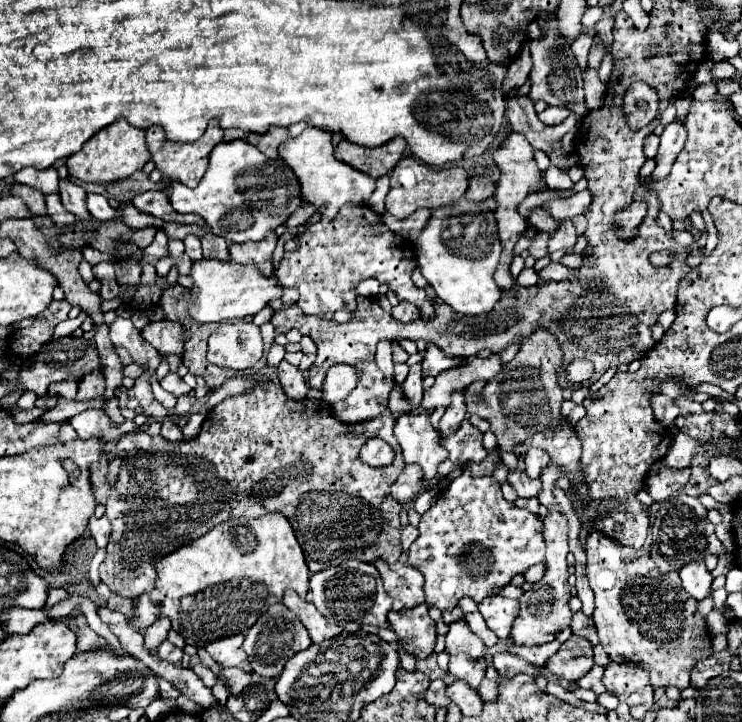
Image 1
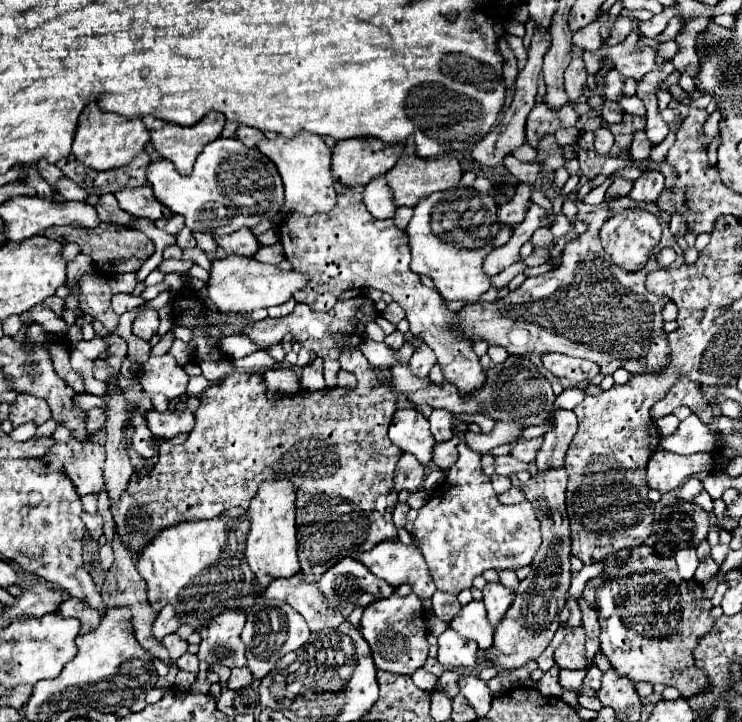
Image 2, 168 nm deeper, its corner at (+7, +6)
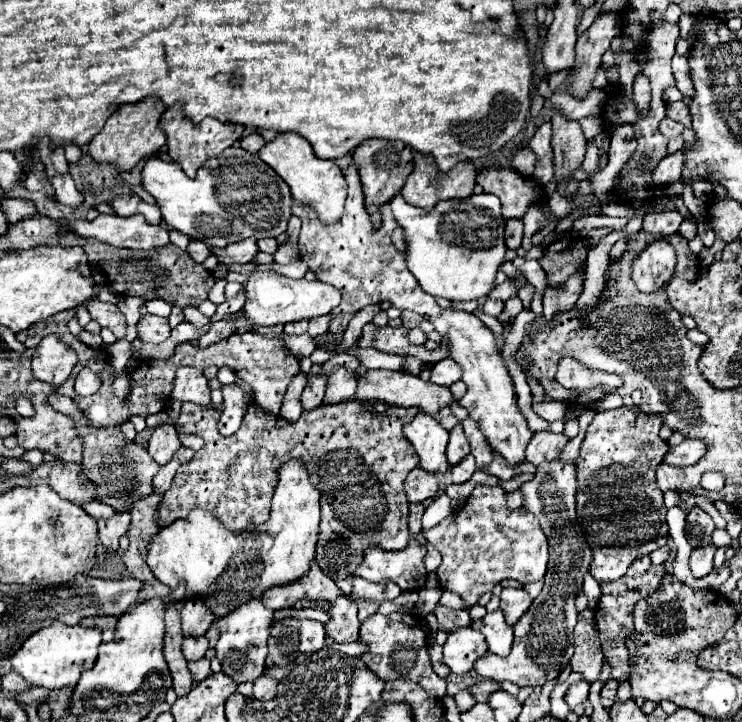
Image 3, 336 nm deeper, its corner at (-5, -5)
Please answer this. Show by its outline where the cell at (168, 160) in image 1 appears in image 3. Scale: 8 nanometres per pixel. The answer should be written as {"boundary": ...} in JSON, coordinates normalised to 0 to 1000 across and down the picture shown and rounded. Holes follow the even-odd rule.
{"boundary":[[[235,144],[229,147],[224,155],[221,155],[221,163],[218,163],[218,177],[226,188],[226,213],[232,216],[235,224],[240,224],[245,230],[245,235],[261,247],[264,244],[264,235],[286,216],[294,216],[299,213],[305,205],[310,205],[315,197],[323,194],[326,183],[329,183],[329,175],[323,172],[307,172],[307,169],[296,169],[291,163],[275,163],[270,172],[259,172],[253,166],[253,161],[248,161],[248,152],[245,152],[245,144]]]}

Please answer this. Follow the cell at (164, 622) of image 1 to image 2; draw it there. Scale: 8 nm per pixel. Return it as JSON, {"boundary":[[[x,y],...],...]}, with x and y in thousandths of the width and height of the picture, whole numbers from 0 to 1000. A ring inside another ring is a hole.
{"boundary":[[[226,838],[226,841],[221,841],[216,849],[213,849],[213,855],[210,855],[210,860],[205,863],[205,882],[213,882],[213,888],[221,882],[221,880],[226,880],[226,877],[235,877],[237,871],[240,871],[240,855],[237,855],[237,846]]]}

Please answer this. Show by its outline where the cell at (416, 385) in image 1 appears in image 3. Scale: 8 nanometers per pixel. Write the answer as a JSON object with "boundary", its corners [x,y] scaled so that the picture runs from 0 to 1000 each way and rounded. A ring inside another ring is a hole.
{"boundary":[[[601,496],[593,504],[585,504],[582,518],[580,518],[580,529],[590,532],[590,535],[606,535],[609,529],[617,529],[623,524],[623,510],[609,499]]]}

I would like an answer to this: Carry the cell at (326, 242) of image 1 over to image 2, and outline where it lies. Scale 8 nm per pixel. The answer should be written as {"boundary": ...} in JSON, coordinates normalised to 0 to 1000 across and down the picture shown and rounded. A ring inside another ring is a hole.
{"boundary":[[[453,253],[453,262],[456,281],[445,295],[426,295],[420,301],[391,295],[377,309],[377,334],[383,339],[385,361],[396,375],[418,384],[415,395],[404,400],[404,406],[396,406],[396,414],[412,420],[420,431],[445,431],[456,411],[469,400],[512,400],[528,409],[528,414],[547,431],[553,461],[566,467],[588,489],[588,503],[596,508],[598,525],[612,530],[623,547],[650,536],[655,517],[636,486],[636,475],[612,467],[604,456],[604,445],[615,445],[615,434],[604,431],[593,406],[571,398],[566,384],[553,373],[547,320],[536,317],[528,303],[501,301],[488,278],[488,259],[469,262]]]}

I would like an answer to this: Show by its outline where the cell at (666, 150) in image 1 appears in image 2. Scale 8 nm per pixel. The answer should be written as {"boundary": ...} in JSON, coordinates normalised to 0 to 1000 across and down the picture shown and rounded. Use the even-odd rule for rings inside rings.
{"boundary":[[[871,237],[854,251],[849,273],[857,278],[884,278],[892,259],[895,259],[895,242],[889,237]]]}

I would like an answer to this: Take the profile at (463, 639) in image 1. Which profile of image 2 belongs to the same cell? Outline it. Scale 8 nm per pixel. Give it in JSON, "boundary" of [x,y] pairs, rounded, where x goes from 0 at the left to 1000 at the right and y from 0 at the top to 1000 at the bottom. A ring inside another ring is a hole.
{"boundary":[[[633,832],[625,838],[612,860],[604,863],[604,868],[609,868],[625,885],[642,888],[650,902],[658,902],[663,896],[666,871],[655,863],[655,843],[650,832]]]}

